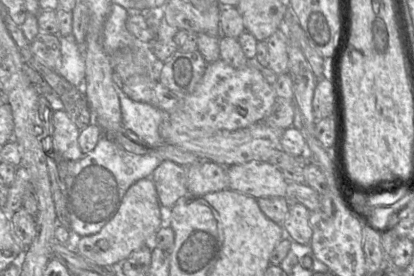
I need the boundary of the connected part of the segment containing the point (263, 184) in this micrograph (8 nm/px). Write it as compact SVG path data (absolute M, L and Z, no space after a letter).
M251 161L227 168L229 189L251 196L286 197L287 181L282 171L267 162Z

